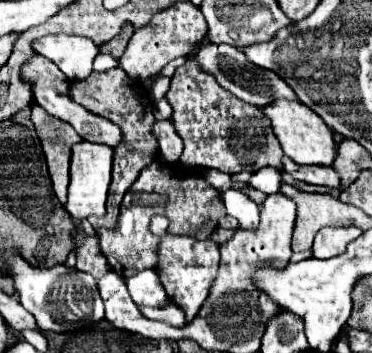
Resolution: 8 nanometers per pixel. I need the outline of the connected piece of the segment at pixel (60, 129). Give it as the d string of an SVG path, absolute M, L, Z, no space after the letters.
M32 104L32 122L46 156L54 194L62 204L66 204L66 186L70 180L70 150L82 138L78 138L76 130L70 124L58 118L50 118L50 114L46 114L46 110L42 110L38 104Z

